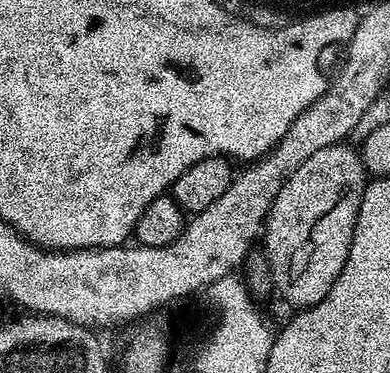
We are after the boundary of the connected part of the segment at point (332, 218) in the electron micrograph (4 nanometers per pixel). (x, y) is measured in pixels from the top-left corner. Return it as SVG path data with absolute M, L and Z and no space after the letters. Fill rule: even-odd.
M341 143L318 150L311 158L300 162L300 166L288 177L284 186L280 186L280 194L276 194L266 216L264 255L270 267L274 292L282 295L291 304L291 309L301 310L320 303L335 284L344 262L347 261L355 220L367 183L368 174L361 155L351 145Z

